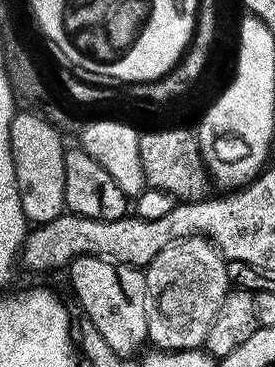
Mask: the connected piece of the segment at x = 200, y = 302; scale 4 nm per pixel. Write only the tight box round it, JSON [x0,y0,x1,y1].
[144,237,232,349]

